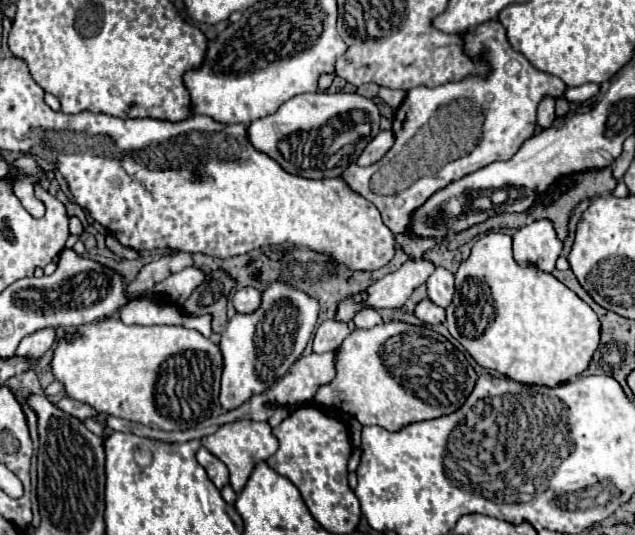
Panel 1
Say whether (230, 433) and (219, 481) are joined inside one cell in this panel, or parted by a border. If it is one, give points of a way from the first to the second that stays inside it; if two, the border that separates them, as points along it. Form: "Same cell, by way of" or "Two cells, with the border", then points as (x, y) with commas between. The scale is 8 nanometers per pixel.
Two cells, with the border (201, 446), (208, 449), (212, 455), (218, 457), (226, 465), (229, 471), (229, 484)

